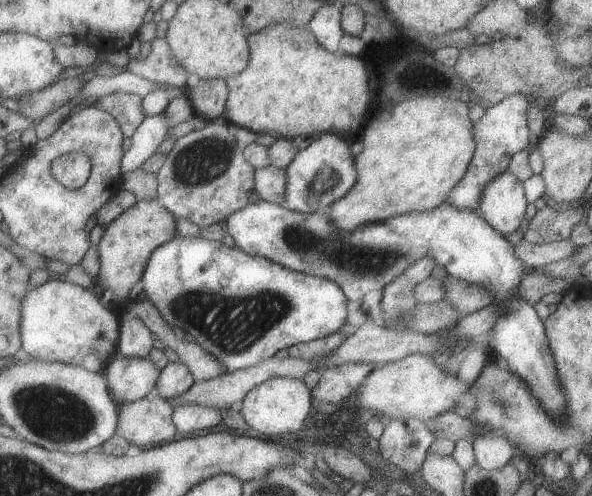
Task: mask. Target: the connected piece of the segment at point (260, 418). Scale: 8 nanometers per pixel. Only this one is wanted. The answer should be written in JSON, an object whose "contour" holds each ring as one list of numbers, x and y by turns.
{"contour":[[276,377,254,387,244,401,244,416,248,424,263,437,293,433,312,424,314,408,313,390,303,380,292,377]]}

